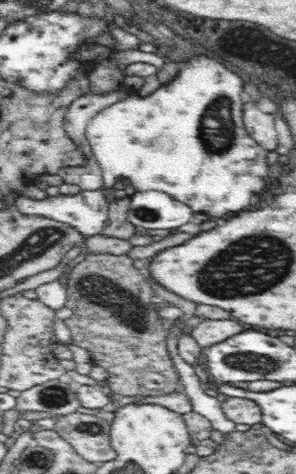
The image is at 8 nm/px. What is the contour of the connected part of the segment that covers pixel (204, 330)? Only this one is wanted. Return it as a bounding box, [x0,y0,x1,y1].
[191,318,244,349]

